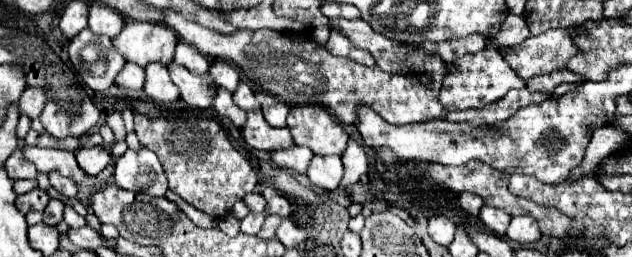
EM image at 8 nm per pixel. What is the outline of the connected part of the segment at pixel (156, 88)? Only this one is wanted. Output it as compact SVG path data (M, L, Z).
M148 64L146 66L146 84L144 92L156 102L166 104L180 98L180 90L176 90L176 84L170 80L168 68L162 64Z

